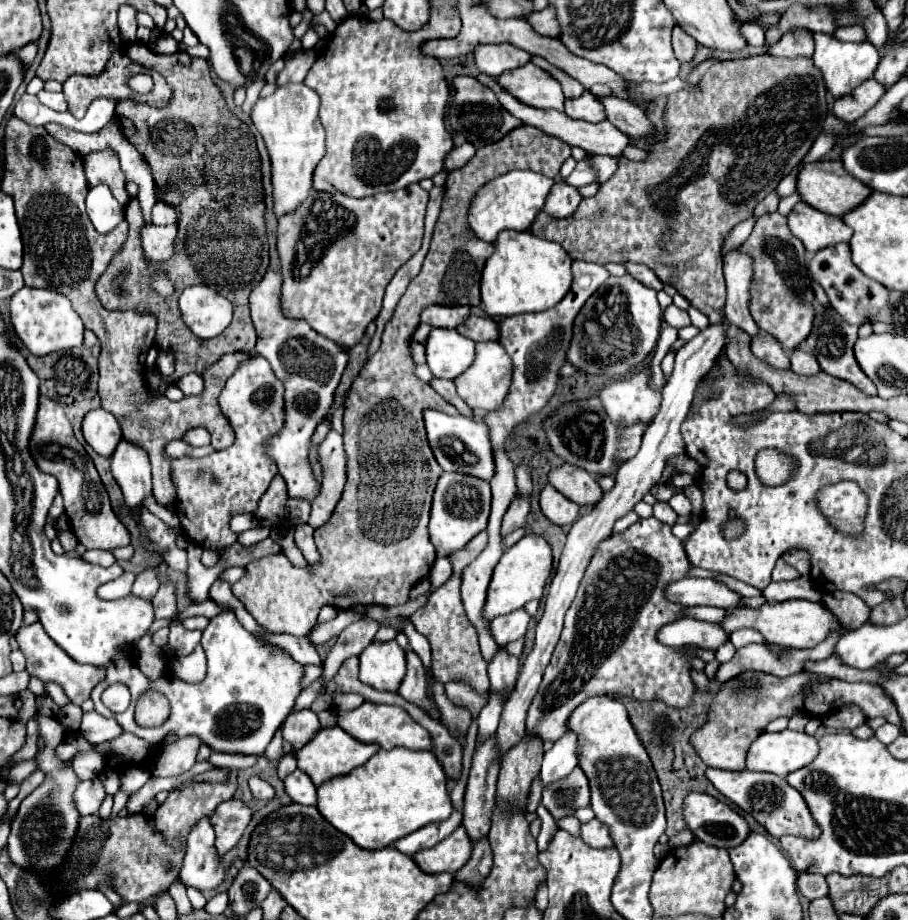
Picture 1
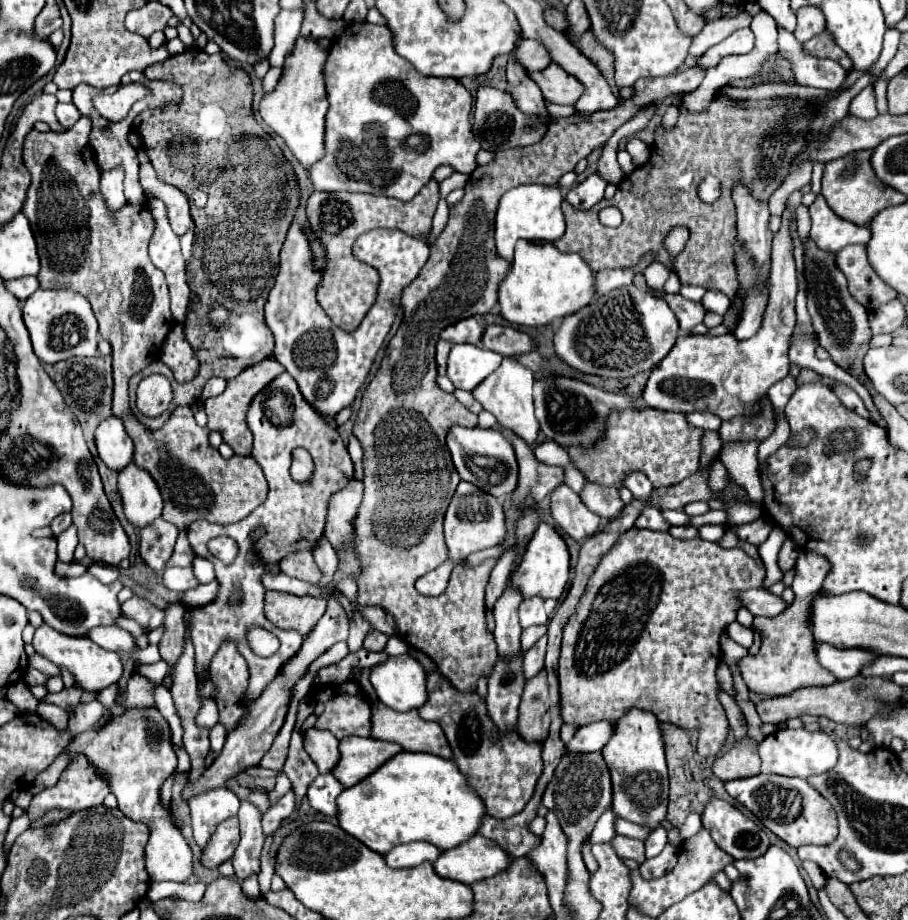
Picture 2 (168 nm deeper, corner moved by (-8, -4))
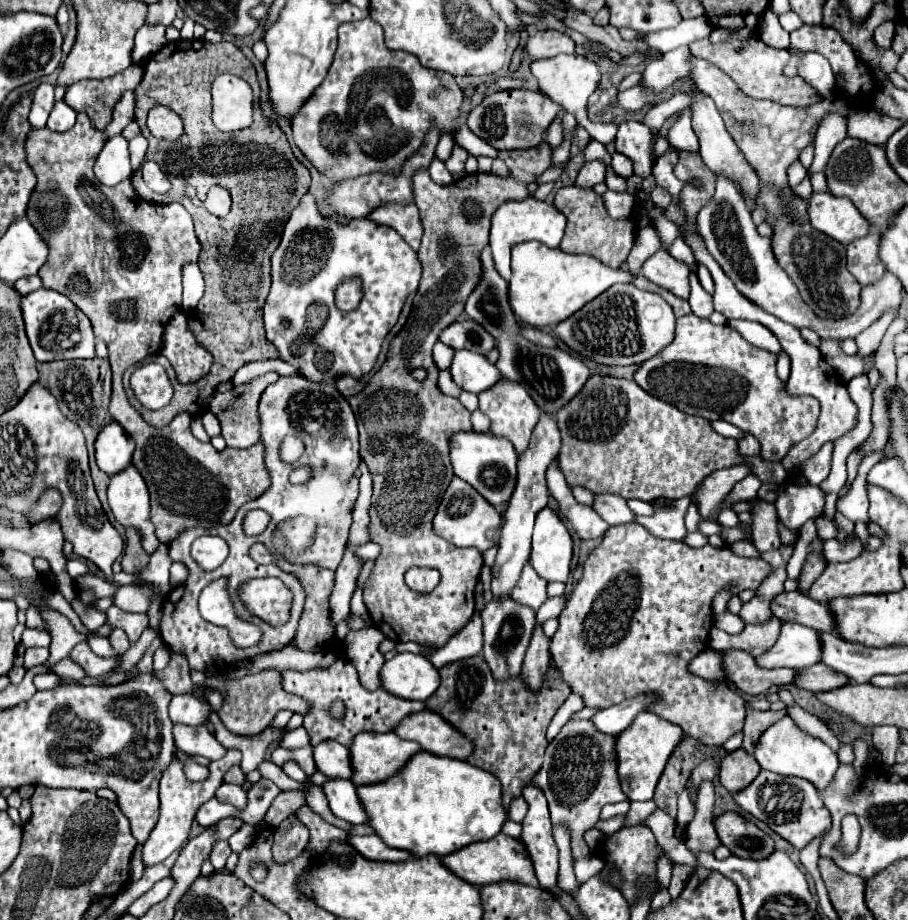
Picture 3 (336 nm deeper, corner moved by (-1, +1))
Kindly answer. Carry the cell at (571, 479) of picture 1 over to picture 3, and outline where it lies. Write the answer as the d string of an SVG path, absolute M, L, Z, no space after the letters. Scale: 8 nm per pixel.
M608 493L594 495L594 505L596 513L608 523L608 525L624 525L624 523L634 523L636 515L628 509L624 497L614 497Z

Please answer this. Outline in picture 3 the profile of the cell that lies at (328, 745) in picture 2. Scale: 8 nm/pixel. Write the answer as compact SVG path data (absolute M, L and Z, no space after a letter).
M322 741L314 747L316 769L326 777L344 777L350 779L350 755L344 745L338 741Z

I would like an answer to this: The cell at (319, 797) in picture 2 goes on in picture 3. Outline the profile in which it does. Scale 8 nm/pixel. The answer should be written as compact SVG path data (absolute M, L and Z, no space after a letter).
M326 779L324 785L320 785L322 791L326 793L328 807L332 813L348 823L362 825L366 821L366 813L358 801L356 795L356 785L348 779Z

